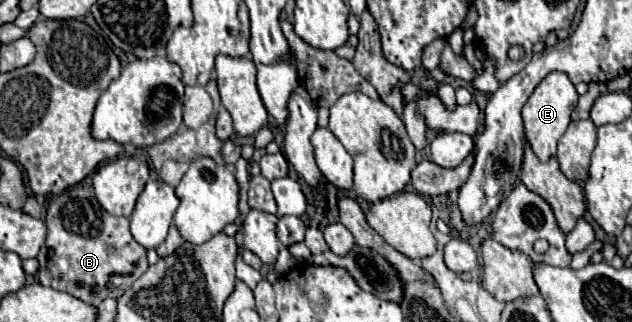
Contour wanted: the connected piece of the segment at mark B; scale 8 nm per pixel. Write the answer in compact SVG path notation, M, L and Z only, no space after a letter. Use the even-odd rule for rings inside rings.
M72 186L68 190L64 190L62 194L54 196L52 202L48 204L48 212L46 212L46 226L48 226L48 236L44 246L40 248L40 254L36 256L36 260L40 262L38 268L38 282L42 286L54 288L54 290L62 290L68 292L88 304L98 306L104 298L120 298L138 276L142 276L148 268L148 260L146 260L146 248L142 248L130 234L128 228L130 220L128 218L118 218L108 214L94 198L94 190L86 188L86 186Z

